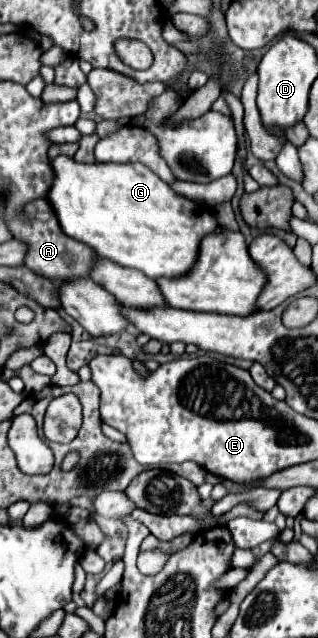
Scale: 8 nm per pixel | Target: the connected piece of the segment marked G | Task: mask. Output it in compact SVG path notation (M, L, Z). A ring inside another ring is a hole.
M57 156L51 160L53 182L47 192L47 200L59 220L63 234L93 248L99 256L113 260L119 266L141 270L149 278L159 274L183 274L191 262L195 262L195 246L207 230L215 228L213 212L193 200L175 194L157 174L143 164L115 164L115 162L91 162L83 164L71 156Z

